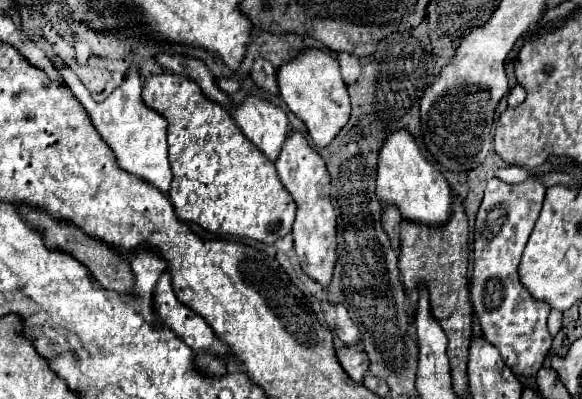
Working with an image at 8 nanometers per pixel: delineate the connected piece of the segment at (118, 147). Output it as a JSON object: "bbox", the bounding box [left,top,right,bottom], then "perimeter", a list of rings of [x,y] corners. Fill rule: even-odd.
{"bbox":[58,65,172,193],"perimeter":[[[134,65],[128,71],[124,83],[110,97],[106,97],[102,103],[88,99],[84,85],[80,83],[80,79],[74,75],[74,71],[70,67],[62,67],[62,69],[58,69],[58,73],[66,81],[70,91],[76,95],[76,99],[80,99],[80,103],[86,107],[96,131],[112,149],[118,167],[132,173],[132,175],[142,177],[150,185],[168,193],[170,183],[172,183],[172,171],[170,171],[168,151],[166,151],[166,125],[168,123],[162,115],[158,115],[156,111],[152,111],[150,107],[144,105],[144,101],[140,97],[142,95],[142,77],[138,73],[138,67]]]}

